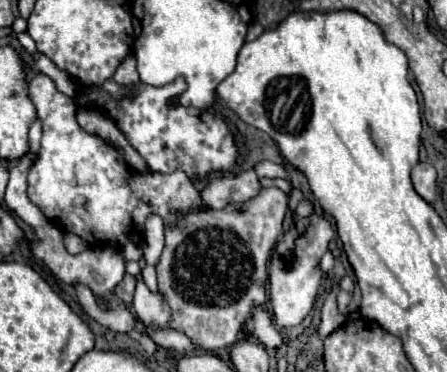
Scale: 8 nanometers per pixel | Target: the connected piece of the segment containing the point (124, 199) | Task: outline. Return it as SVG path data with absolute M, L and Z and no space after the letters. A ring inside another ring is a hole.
M36 74L30 80L30 98L42 120L44 134L38 160L28 176L28 198L64 232L74 232L90 244L104 238L104 244L122 248L128 240L134 244L144 240L144 220L150 212L158 212L170 224L176 210L204 206L186 172L140 174L120 162L108 142L78 126L74 102L60 94L46 74Z

